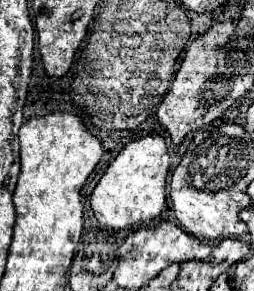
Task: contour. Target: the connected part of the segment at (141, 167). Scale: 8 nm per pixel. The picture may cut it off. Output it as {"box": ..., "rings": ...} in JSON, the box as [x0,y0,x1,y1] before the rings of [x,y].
{"box":[90,135,170,229],"rings":[[[148,135],[128,143],[110,163],[90,195],[94,217],[110,229],[130,229],[152,221],[166,205],[166,177],[170,155],[162,135]]]}

